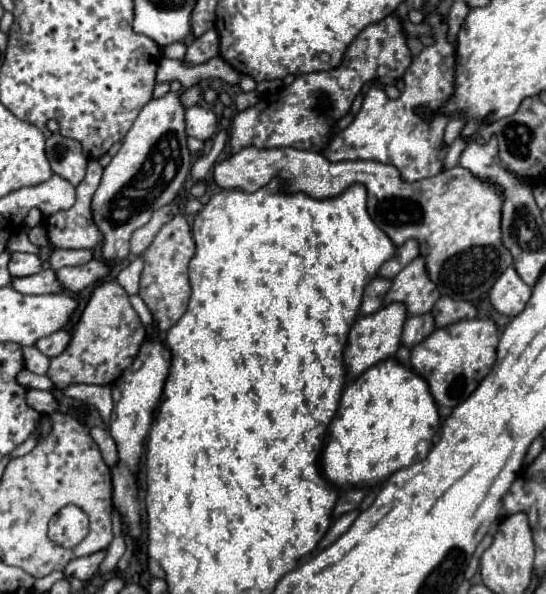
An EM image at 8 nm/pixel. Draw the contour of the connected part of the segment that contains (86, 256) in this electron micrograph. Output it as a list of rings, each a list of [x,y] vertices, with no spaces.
[[[51,250],[49,264],[53,270],[59,270],[63,266],[79,266],[93,258],[91,250]]]

